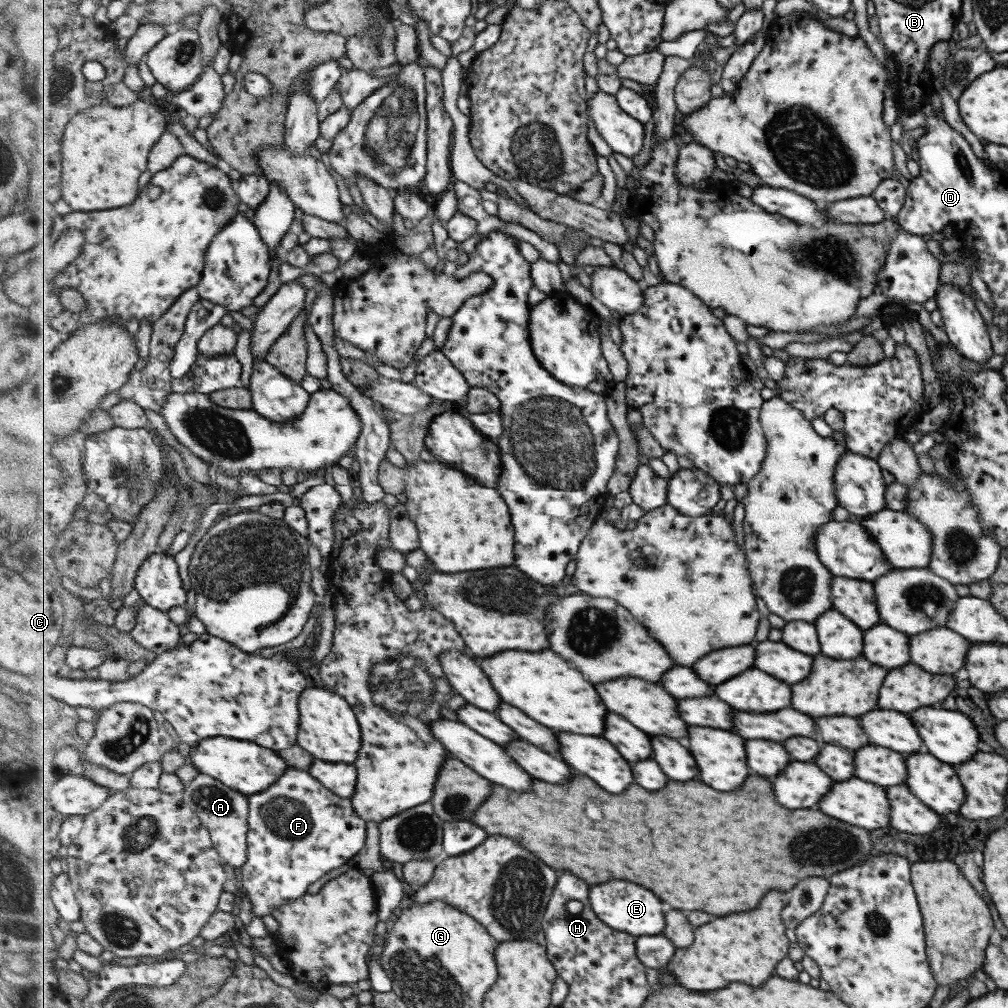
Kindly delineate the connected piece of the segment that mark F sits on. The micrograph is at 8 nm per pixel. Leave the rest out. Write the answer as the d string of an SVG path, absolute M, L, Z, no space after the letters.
M289 767L283 776L274 784L269 786L267 790L247 796L250 802L249 811L249 832L248 832L248 861L241 867L243 893L247 895L251 902L252 915L261 917L271 914L271 911L277 907L283 906L285 903L303 898L313 888L317 887L318 880L321 880L327 872L331 870L341 871L345 865L355 854L359 854L365 848L365 840L367 840L367 821L361 818L354 809L350 798L343 798L341 795L335 794L323 783L315 778L308 770L298 769L297 767Z

